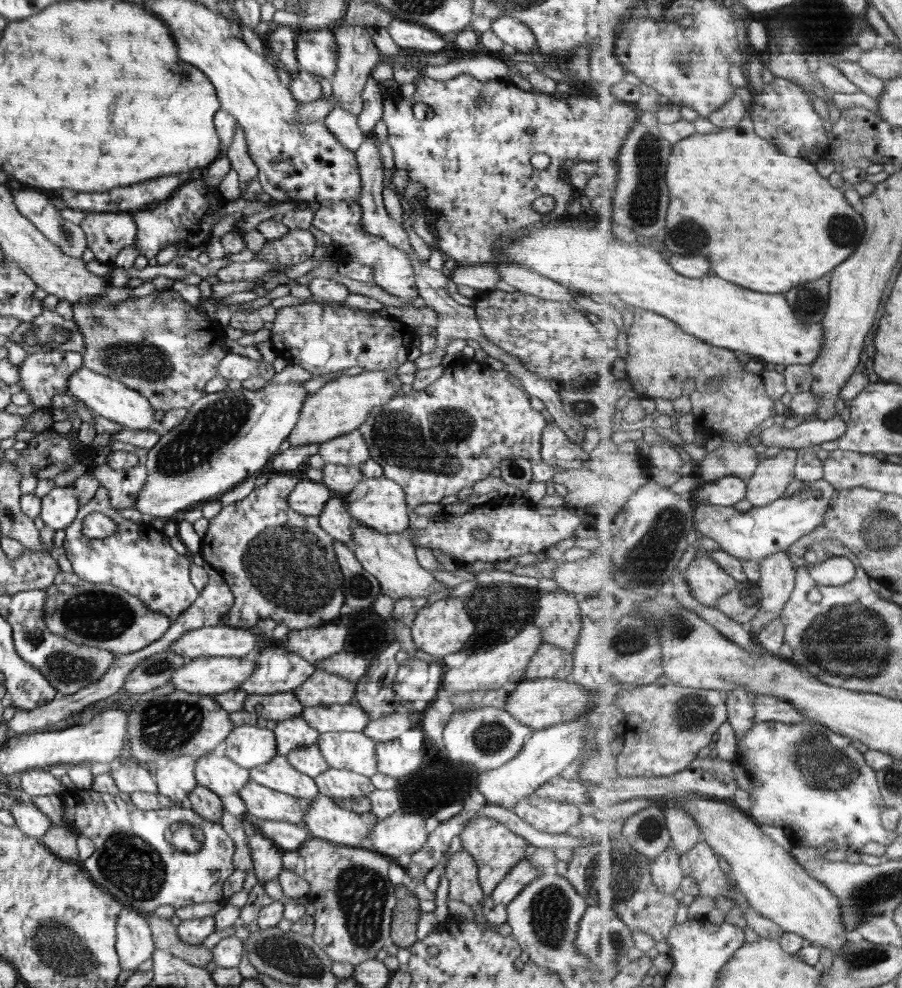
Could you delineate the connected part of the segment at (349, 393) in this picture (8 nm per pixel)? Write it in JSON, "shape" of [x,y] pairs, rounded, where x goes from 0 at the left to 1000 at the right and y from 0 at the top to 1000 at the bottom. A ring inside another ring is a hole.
{"shape":[[[432,374],[404,376],[395,380],[379,380],[364,386],[350,398],[338,403],[329,428],[318,445],[327,452],[356,450],[363,445],[386,439],[399,433],[415,413],[430,409],[443,393],[443,383]]]}

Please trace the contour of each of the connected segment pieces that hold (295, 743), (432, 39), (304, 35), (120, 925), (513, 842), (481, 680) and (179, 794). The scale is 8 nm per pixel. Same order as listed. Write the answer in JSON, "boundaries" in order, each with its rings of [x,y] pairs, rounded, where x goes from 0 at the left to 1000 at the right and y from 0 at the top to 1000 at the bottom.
{"boundaries":[[[[334,724],[308,731],[303,740],[307,751],[307,764],[315,765],[325,757],[350,752],[355,744]]],[[[437,18],[429,30],[435,40],[446,50],[486,55],[494,46],[493,40],[482,31],[446,19]]],[[[331,30],[328,59],[334,71],[367,81],[375,62],[373,38],[368,30]]],[[[136,918],[129,934],[127,959],[136,984],[153,984],[157,974],[170,970],[172,955],[163,927]]],[[[547,825],[523,827],[514,835],[509,847],[512,859],[520,862],[528,871],[531,881],[531,894],[535,899],[537,907],[544,907],[544,903],[561,887],[561,884],[582,868],[589,860],[582,848],[568,842],[560,834],[550,830]]],[[[583,631],[573,644],[559,650],[552,656],[545,656],[545,658],[534,660],[534,662],[522,663],[508,676],[494,676],[489,690],[489,697],[503,698],[508,702],[529,698],[569,695],[581,688],[589,666],[596,659],[596,655],[602,652],[601,640],[602,638],[592,631]]],[[[195,764],[183,774],[170,780],[175,804],[190,812],[207,816],[208,803],[218,796],[216,787],[217,768],[213,764]]]]}

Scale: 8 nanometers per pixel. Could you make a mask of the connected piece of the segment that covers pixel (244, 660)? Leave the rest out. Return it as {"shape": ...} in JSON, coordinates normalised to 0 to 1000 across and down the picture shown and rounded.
{"shape":[[[279,659],[266,666],[220,665],[193,680],[190,689],[197,699],[243,703],[265,696],[282,682],[284,675]]]}

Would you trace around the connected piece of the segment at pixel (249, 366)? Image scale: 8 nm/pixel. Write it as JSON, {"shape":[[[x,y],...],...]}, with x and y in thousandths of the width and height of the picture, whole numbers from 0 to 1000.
{"shape":[[[261,356],[252,357],[242,371],[242,380],[251,385],[266,385],[266,387],[278,381],[292,381],[293,385],[299,387],[305,379],[304,370],[299,366],[284,365]]]}

